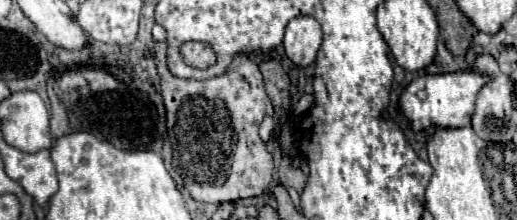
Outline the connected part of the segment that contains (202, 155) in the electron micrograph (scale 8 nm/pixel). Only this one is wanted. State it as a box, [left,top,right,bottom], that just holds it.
[155,43,273,203]

